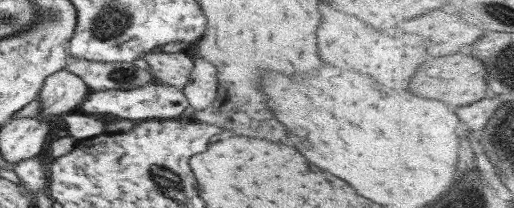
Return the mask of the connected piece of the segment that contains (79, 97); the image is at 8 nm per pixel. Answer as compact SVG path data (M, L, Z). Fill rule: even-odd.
M64 68L48 75L35 97L40 104L37 119L47 120L52 115L76 112L84 101L84 95L89 92L89 88L77 75Z

